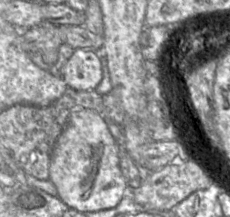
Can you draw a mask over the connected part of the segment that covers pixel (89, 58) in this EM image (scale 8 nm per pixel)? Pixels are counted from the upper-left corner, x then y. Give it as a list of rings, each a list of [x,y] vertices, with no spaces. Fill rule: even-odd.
[[[74,49],[62,68],[62,78],[74,90],[94,90],[102,80],[102,53],[96,50]]]

